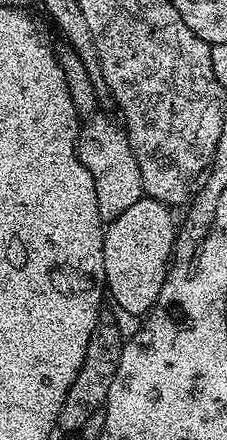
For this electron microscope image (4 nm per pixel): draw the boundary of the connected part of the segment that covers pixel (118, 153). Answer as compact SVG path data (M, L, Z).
M96 114L86 119L77 129L77 156L83 166L87 166L95 182L95 198L101 219L105 222L119 218L143 196L139 162L129 144L128 131L118 121L117 124L109 114Z

